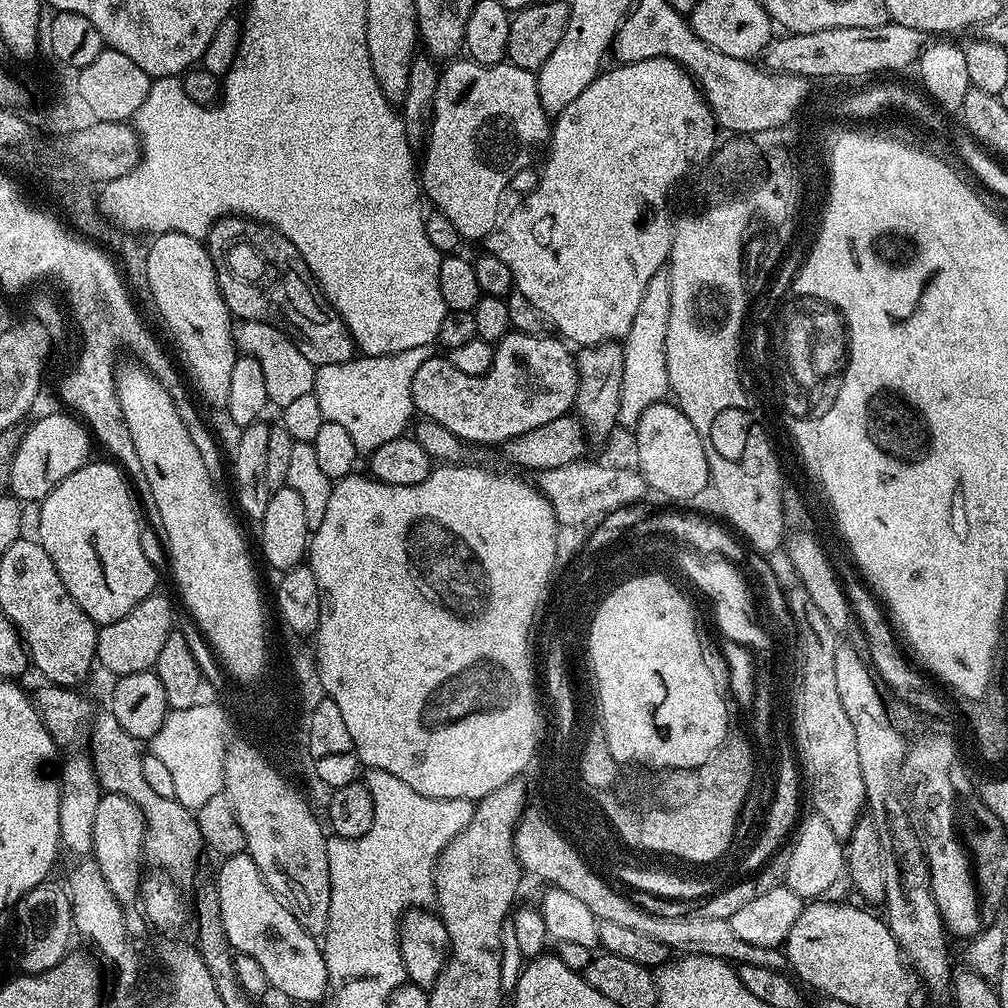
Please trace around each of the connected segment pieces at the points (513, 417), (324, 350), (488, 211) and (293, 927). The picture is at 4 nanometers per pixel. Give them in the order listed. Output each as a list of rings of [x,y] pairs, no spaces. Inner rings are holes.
[[[510,330],[501,340],[495,341],[494,362],[490,370],[486,370],[486,374],[481,376],[462,374],[462,370],[454,370],[452,363],[443,355],[435,354],[414,375],[415,411],[421,417],[446,426],[450,434],[467,440],[470,444],[503,446],[509,440],[530,430],[538,430],[538,426],[546,426],[546,422],[554,422],[554,418],[562,418],[573,411],[580,379],[576,373],[576,356],[571,350],[573,351],[563,339],[552,334],[535,336]]]
[[[239,214],[221,216],[215,226],[208,231],[206,247],[214,274],[218,278],[218,286],[228,311],[237,321],[253,320],[269,324],[285,332],[302,350],[302,354],[311,364],[344,363],[357,355],[356,343],[352,341],[346,322],[332,308],[332,303],[324,297],[324,291],[312,277],[308,263],[298,254],[294,242],[290,242],[280,233],[279,228],[271,224],[261,224],[258,220],[249,220]]]
[[[456,58],[451,62],[445,63],[443,65],[442,71],[440,73],[440,81],[438,82],[438,90],[436,91],[436,97],[434,98],[434,114],[432,115],[432,123],[428,130],[428,138],[426,141],[426,147],[423,149],[424,152],[424,160],[422,156],[422,163],[418,168],[418,175],[420,178],[420,182],[422,185],[422,192],[425,197],[428,196],[432,199],[431,207],[435,209],[435,211],[441,212],[442,214],[446,214],[446,218],[450,218],[450,222],[454,226],[454,230],[458,230],[458,234],[465,241],[468,240],[480,240],[483,241],[485,238],[490,235],[490,233],[495,232],[498,227],[498,221],[501,219],[502,211],[500,212],[500,203],[504,200],[504,191],[508,188],[508,183],[511,182],[512,179],[515,178],[516,175],[519,174],[520,171],[523,170],[524,167],[527,166],[528,163],[532,160],[532,151],[535,150],[536,147],[539,146],[540,143],[547,141],[550,136],[550,116],[549,113],[544,111],[544,107],[542,106],[542,102],[538,98],[538,82],[536,81],[536,72],[531,72],[530,70],[526,70],[525,68],[519,68],[518,66],[514,66],[513,64],[509,64],[507,62],[501,62],[498,64],[479,64],[478,62],[474,62],[473,60],[467,58]]]
[[[246,854],[226,856],[219,863],[220,869],[216,872],[214,883],[218,890],[218,903],[222,906],[222,926],[226,926],[226,938],[230,946],[236,952],[250,954],[250,958],[256,959],[258,966],[266,970],[268,983],[275,991],[277,988],[282,995],[289,996],[292,1000],[301,1000],[304,1004],[312,1004],[315,1000],[323,1001],[329,995],[330,989],[324,950],[317,937],[311,936],[300,924],[300,919],[272,893],[258,866],[250,857]]]

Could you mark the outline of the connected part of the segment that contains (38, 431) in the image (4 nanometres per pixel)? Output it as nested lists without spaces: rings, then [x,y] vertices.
[[[52,412],[49,416],[34,421],[28,429],[23,429],[20,445],[14,454],[14,466],[10,470],[10,492],[17,500],[45,500],[62,481],[74,474],[74,470],[89,463],[88,451],[93,444],[89,429],[75,415],[67,415]]]

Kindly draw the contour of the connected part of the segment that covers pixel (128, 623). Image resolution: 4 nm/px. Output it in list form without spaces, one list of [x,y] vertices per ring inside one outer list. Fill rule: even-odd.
[[[161,594],[147,596],[126,618],[118,618],[118,622],[103,625],[96,634],[96,658],[99,667],[113,672],[119,678],[126,674],[138,674],[155,669],[158,653],[174,631],[172,624],[172,604]]]

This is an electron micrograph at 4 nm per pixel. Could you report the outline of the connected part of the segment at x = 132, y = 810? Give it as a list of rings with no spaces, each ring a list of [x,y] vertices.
[[[103,793],[94,818],[94,842],[92,843],[92,859],[95,861],[102,878],[110,887],[115,900],[122,906],[129,906],[139,899],[140,881],[144,874],[144,836],[145,818],[141,808],[128,798],[118,794]]]

